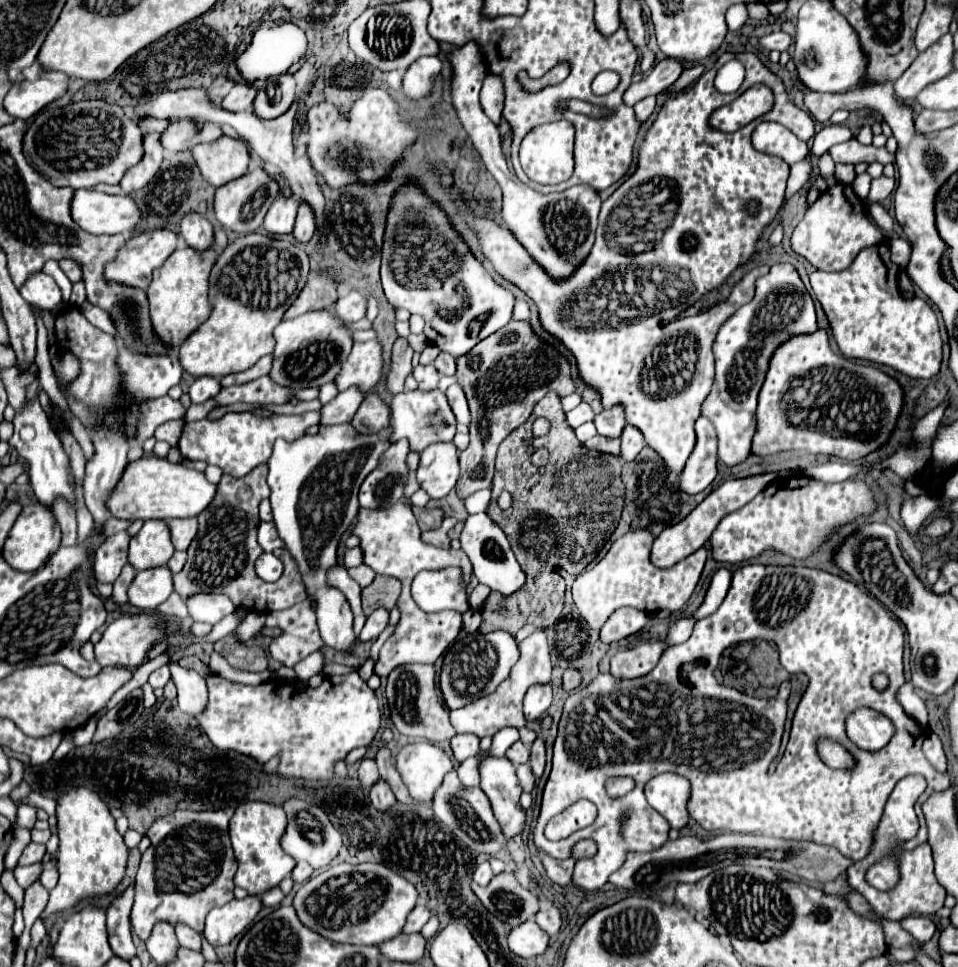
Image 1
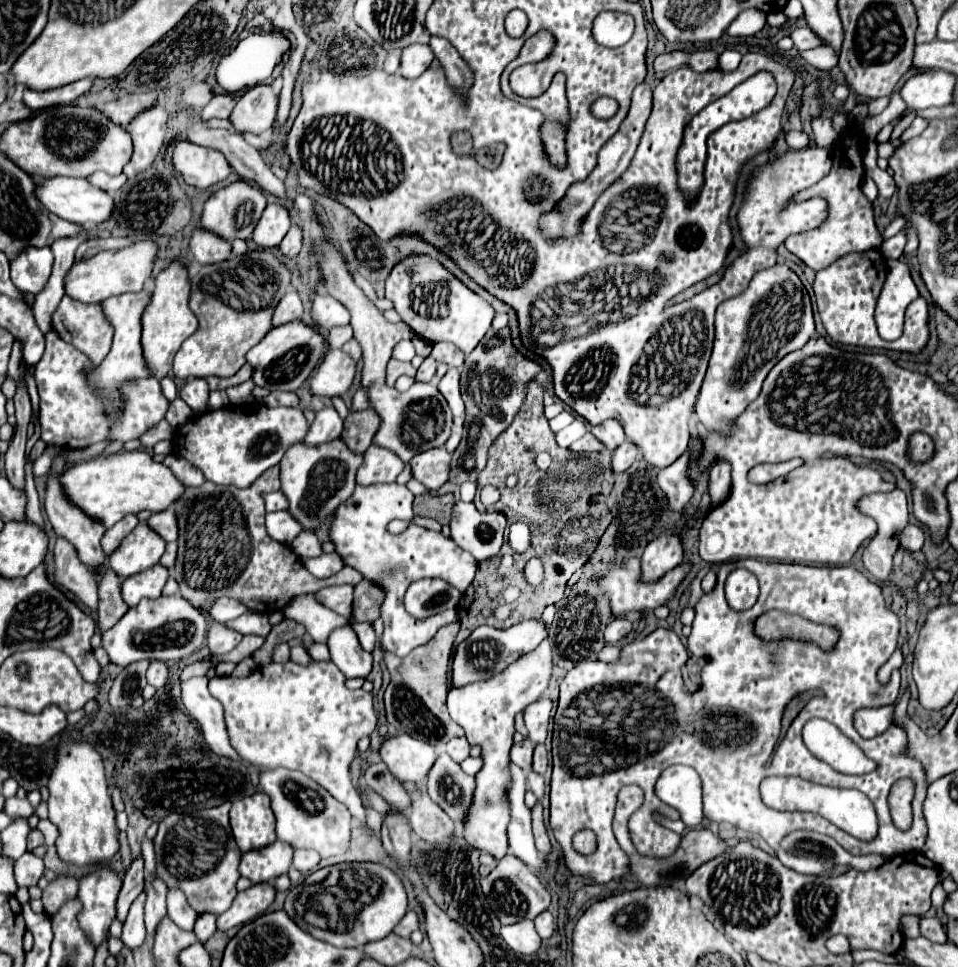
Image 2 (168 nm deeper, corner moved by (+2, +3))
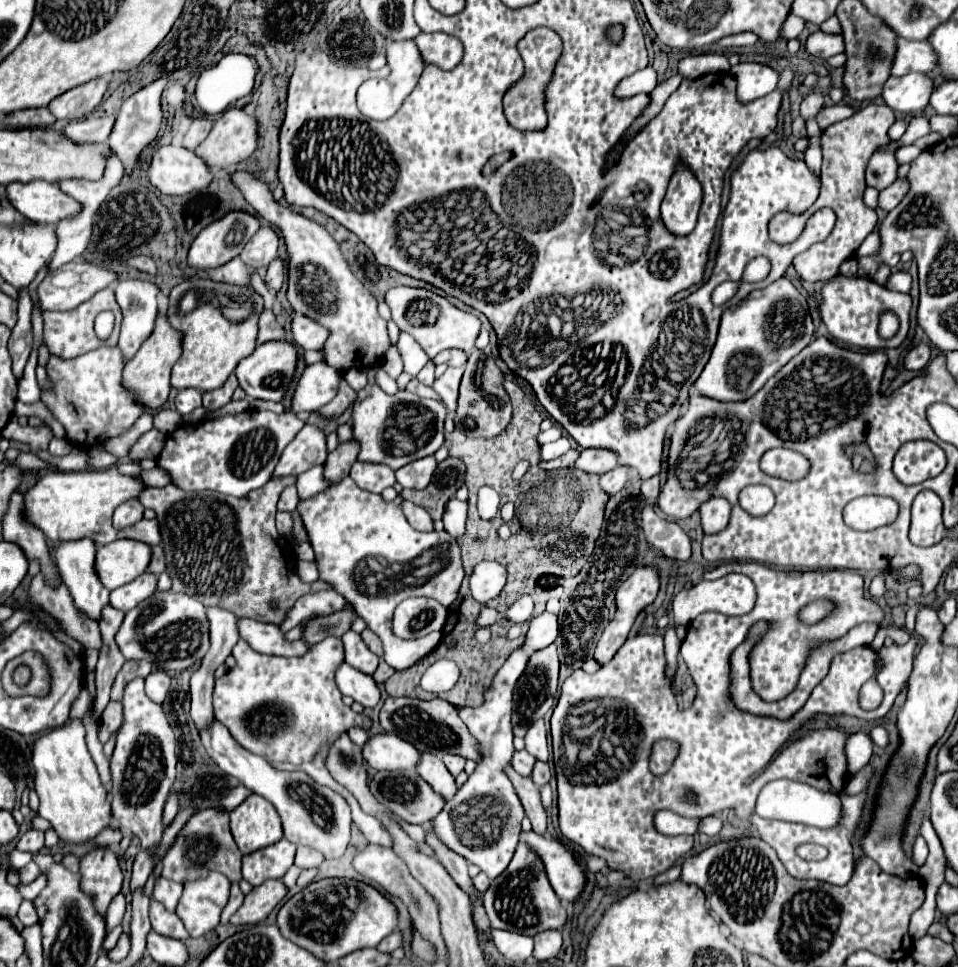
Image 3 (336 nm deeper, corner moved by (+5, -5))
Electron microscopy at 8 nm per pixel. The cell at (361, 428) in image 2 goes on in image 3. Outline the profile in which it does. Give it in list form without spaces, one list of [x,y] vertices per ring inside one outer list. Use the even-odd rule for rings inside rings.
[[[352,439],[352,441],[346,441],[346,443],[340,443],[326,459],[324,463],[324,473],[326,473],[326,479],[330,479],[332,483],[338,483],[338,479],[344,479],[348,473],[350,473],[350,467],[358,461],[358,443]]]

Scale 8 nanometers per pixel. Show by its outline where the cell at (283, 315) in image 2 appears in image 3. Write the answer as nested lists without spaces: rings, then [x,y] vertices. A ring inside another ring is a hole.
[[[264,311],[260,315],[260,321],[258,321],[258,343],[266,343],[266,341],[274,341],[274,339],[284,339],[284,325],[278,321],[278,317],[272,313],[272,311]]]

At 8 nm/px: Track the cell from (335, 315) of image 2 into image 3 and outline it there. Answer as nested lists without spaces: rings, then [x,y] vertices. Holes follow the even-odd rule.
[[[302,313],[294,315],[292,333],[294,343],[300,345],[302,349],[322,349],[330,337],[330,331],[324,325],[320,325],[316,319],[308,319]]]

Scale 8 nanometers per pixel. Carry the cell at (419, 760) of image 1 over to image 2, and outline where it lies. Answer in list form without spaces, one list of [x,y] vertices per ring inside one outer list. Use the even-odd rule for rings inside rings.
[[[405,733],[385,737],[379,747],[379,755],[401,781],[419,785],[425,783],[427,773],[437,759],[437,753],[429,743],[413,739]]]

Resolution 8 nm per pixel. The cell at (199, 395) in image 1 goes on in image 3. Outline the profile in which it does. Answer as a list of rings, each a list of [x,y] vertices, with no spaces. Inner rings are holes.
[[[182,389],[176,395],[176,411],[180,415],[188,415],[192,413],[196,407],[202,405],[202,395],[198,389]]]

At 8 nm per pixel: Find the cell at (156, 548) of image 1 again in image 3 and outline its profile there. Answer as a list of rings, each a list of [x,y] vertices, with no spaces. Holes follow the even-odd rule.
[[[116,539],[110,545],[98,547],[98,553],[96,553],[96,573],[98,573],[100,581],[108,589],[118,589],[118,587],[134,581],[136,577],[140,577],[148,569],[150,559],[152,559],[150,545],[146,545],[142,541],[134,541],[134,539]]]

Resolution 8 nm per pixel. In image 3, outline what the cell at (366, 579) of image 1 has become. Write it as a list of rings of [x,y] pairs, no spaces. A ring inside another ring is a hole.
[[[276,477],[270,479],[258,491],[250,491],[246,497],[230,497],[214,491],[184,491],[176,485],[166,485],[162,489],[146,487],[140,503],[156,511],[162,543],[166,551],[166,565],[172,577],[172,591],[196,597],[206,607],[222,607],[238,617],[252,617],[266,623],[280,623],[294,601],[306,593],[316,593],[322,589],[332,589],[326,581],[314,581],[314,585],[304,583],[296,575],[296,551],[290,541],[278,535],[274,527],[276,503],[280,493],[294,485],[296,477]]]

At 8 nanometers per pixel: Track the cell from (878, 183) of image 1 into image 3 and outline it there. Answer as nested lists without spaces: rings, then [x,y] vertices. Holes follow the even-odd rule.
[[[898,179],[882,189],[878,197],[878,207],[882,207],[884,211],[892,211],[902,201],[902,195],[906,195],[906,179]]]

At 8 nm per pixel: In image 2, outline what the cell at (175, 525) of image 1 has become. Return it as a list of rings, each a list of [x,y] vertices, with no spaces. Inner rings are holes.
[[[121,451],[109,457],[97,457],[79,465],[69,467],[59,479],[65,497],[87,513],[93,521],[101,521],[107,529],[113,527],[127,513],[139,513],[149,509],[157,515],[151,515],[145,523],[161,535],[165,541],[177,541],[177,521],[175,511],[169,509],[185,491],[185,487],[177,481],[177,477],[163,463],[151,459],[147,451]]]

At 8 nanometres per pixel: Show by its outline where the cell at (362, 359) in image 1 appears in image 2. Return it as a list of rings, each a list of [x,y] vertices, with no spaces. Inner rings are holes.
[[[341,349],[327,351],[325,359],[319,363],[317,371],[313,371],[309,379],[309,389],[313,395],[321,397],[343,395],[353,383],[355,369],[357,363]]]

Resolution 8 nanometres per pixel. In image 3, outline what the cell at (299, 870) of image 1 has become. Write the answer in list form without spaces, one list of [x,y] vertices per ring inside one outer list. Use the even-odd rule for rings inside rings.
[[[298,847],[294,865],[296,865],[296,867],[302,867],[302,869],[314,869],[314,867],[318,867],[322,861],[324,861],[324,857],[318,855],[318,851],[306,849],[306,847]]]

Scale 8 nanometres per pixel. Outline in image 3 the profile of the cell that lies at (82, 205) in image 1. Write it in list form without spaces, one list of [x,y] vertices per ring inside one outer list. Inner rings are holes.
[[[10,183],[6,185],[10,203],[28,219],[36,223],[56,225],[62,219],[74,217],[82,211],[82,203],[66,195],[58,183]]]

